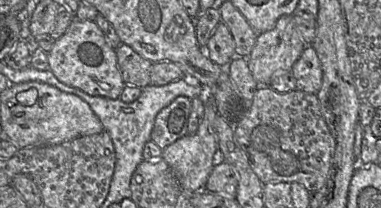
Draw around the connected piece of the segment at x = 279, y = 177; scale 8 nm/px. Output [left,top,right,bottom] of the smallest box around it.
[234,86,334,192]

